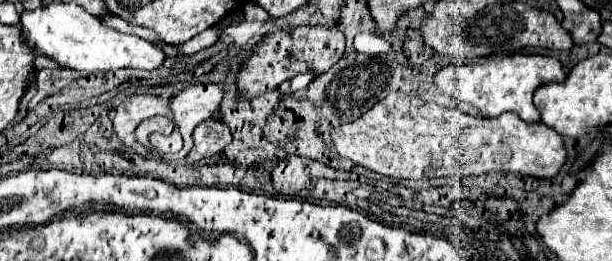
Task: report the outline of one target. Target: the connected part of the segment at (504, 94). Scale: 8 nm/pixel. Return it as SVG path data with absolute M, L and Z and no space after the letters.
M512 54L512 56L492 56L482 64L462 64L446 66L434 76L434 84L450 94L454 100L468 102L478 108L484 116L496 118L504 112L516 112L524 122L538 122L540 114L532 104L536 88L548 82L564 82L566 70L556 58L550 56L532 56L532 54Z

